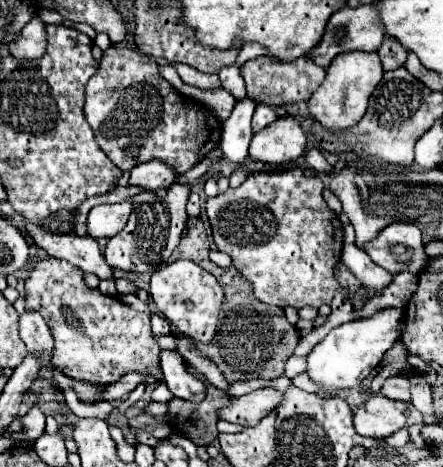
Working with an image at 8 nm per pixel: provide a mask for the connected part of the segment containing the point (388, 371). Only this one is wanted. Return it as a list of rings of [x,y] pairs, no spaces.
[[[396,342],[396,344],[384,354],[384,358],[382,358],[382,362],[380,362],[380,366],[378,366],[378,374],[374,376],[372,388],[370,388],[372,394],[378,394],[378,392],[380,392],[380,386],[382,386],[382,382],[384,382],[386,378],[396,376],[396,374],[400,374],[400,372],[404,372],[404,370],[410,370],[410,366],[408,366],[408,360],[406,360],[404,346],[402,346],[400,342]]]

